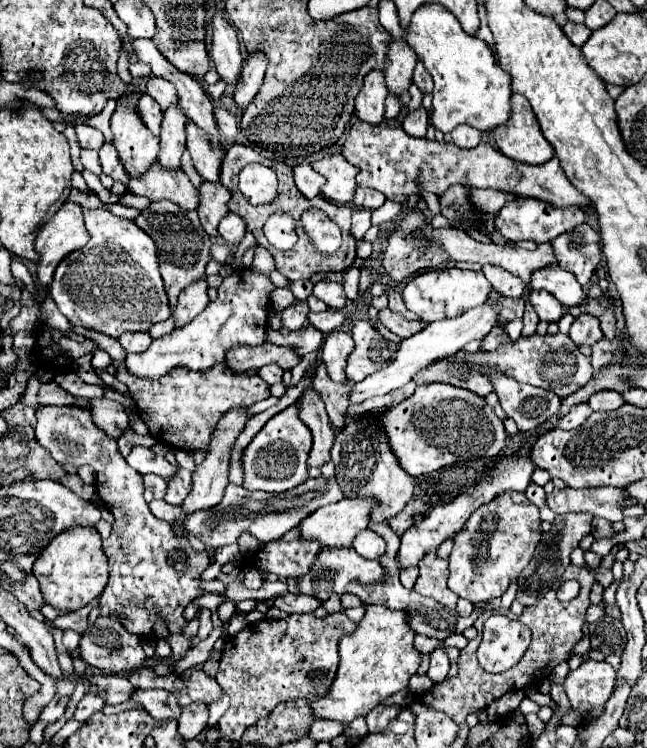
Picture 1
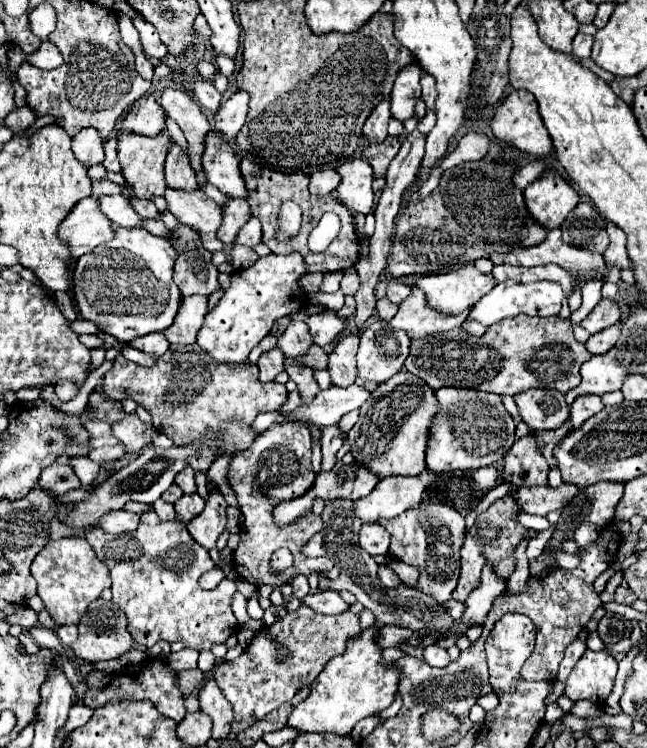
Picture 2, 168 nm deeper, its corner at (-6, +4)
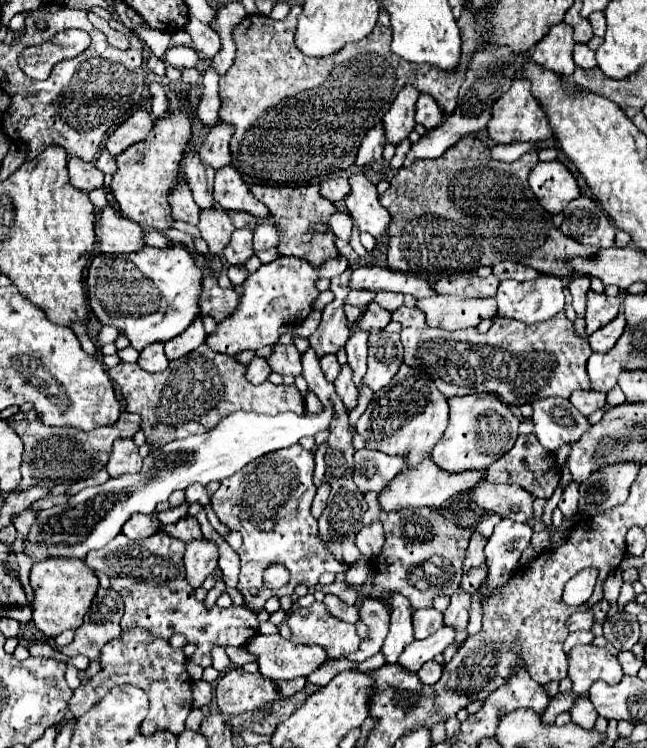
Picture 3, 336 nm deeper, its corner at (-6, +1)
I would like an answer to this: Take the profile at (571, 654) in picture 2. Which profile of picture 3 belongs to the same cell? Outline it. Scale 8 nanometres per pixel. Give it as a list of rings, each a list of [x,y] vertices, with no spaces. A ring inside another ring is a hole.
[[[581,630],[581,632],[571,632],[569,636],[567,636],[567,640],[565,640],[565,654],[569,654],[577,644],[591,644],[593,642],[593,632],[585,632],[585,630]]]

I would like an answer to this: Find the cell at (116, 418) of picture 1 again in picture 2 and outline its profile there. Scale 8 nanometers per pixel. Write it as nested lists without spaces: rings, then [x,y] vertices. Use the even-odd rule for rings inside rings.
[[[125,415],[123,421],[113,425],[113,435],[121,441],[125,453],[137,453],[151,443],[153,427],[145,427],[137,415]]]

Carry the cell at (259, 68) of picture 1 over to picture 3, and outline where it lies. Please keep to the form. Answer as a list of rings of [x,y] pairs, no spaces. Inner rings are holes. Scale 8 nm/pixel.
[[[219,122],[215,124],[205,142],[201,144],[201,160],[209,166],[213,166],[215,170],[221,168],[221,166],[227,166],[231,164],[231,150],[229,150],[229,140],[233,136],[233,126],[231,124],[225,124],[225,122]]]

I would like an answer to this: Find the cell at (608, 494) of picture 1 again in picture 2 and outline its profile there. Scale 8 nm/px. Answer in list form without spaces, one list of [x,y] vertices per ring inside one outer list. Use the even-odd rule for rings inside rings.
[[[563,483],[557,489],[545,485],[545,487],[513,487],[509,491],[509,495],[513,495],[513,499],[517,499],[517,505],[521,507],[521,511],[525,511],[529,515],[547,515],[549,511],[561,509],[577,493],[579,493],[579,489],[575,485],[567,485],[567,483]]]

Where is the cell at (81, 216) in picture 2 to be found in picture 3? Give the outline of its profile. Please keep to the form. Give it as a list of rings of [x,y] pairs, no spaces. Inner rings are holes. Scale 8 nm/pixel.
[[[113,206],[95,212],[95,248],[109,254],[125,254],[143,246],[143,228],[123,218]]]

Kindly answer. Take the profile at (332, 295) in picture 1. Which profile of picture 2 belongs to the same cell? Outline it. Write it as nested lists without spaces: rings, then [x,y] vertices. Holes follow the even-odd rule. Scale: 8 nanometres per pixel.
[[[351,267],[349,271],[343,271],[343,279],[341,279],[341,291],[345,295],[355,295],[359,287],[359,275],[355,271],[355,267]]]

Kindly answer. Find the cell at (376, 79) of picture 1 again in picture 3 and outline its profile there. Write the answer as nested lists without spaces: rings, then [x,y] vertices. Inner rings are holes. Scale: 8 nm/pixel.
[[[379,122],[377,126],[373,126],[373,128],[365,134],[365,138],[363,138],[363,142],[361,142],[361,148],[359,148],[357,158],[355,158],[357,168],[365,168],[365,166],[375,164],[375,162],[381,158],[381,154],[383,154],[385,140],[387,140],[387,138],[385,138],[385,128],[383,128],[383,124]]]

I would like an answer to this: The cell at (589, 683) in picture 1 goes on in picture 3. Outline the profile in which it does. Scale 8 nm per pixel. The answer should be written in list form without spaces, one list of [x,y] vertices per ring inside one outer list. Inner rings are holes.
[[[587,644],[575,646],[573,654],[569,654],[569,678],[573,680],[573,692],[579,698],[587,698],[593,682],[605,680],[615,686],[623,678],[623,670],[609,650]]]

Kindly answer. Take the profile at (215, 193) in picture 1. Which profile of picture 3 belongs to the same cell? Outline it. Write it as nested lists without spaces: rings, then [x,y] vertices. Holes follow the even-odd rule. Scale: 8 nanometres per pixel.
[[[237,228],[231,234],[229,244],[223,250],[223,256],[229,264],[243,264],[247,258],[253,256],[253,248],[251,248],[251,238],[253,238],[253,230],[251,228]]]

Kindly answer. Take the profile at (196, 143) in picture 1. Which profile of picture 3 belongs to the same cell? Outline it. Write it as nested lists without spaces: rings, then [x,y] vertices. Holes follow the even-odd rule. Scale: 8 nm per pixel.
[[[223,166],[215,172],[213,198],[225,210],[243,210],[257,218],[265,218],[269,214],[269,210],[265,210],[265,204],[253,198],[249,186],[233,166]]]

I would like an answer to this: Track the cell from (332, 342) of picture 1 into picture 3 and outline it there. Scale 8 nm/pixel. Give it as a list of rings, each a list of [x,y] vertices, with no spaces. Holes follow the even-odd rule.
[[[349,364],[341,366],[341,372],[333,384],[335,384],[335,390],[341,396],[345,408],[353,410],[357,406],[357,386],[353,384],[353,370]]]

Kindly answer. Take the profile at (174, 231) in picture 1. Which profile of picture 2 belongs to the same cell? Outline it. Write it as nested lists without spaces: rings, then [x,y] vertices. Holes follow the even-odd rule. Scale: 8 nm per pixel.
[[[179,225],[179,229],[175,229],[175,237],[177,241],[171,241],[173,247],[179,251],[179,259],[175,265],[175,283],[179,285],[183,297],[209,297],[211,293],[219,291],[219,271],[211,263],[211,253],[203,249],[199,235],[191,227]]]

